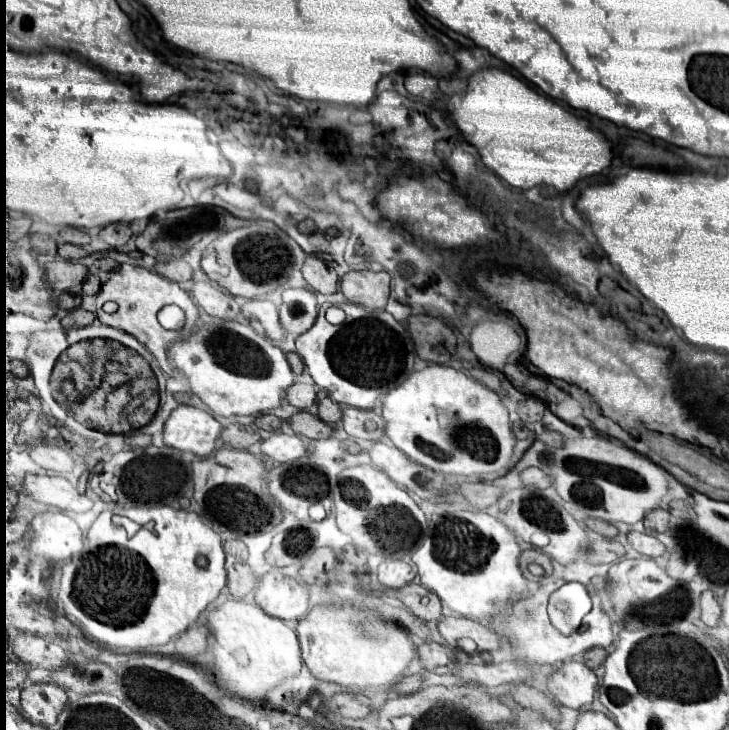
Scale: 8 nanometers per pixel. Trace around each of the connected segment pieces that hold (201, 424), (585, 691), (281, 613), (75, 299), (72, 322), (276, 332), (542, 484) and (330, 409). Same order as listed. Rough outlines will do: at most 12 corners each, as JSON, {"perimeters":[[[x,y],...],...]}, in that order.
{"perimeters":[[[179,405],[165,445],[209,457],[223,427],[213,415]],[[567,661],[549,681],[565,707],[589,705],[597,675],[583,661]],[[265,575],[255,603],[271,617],[299,621],[309,591],[293,577]],[[65,293],[58,307],[71,310],[81,304],[80,295]],[[73,309],[63,327],[83,327],[97,319],[95,313]],[[251,299],[241,317],[263,337],[283,339],[271,301]],[[537,467],[521,473],[525,485],[547,489],[551,479]],[[331,399],[319,403],[319,417],[325,423],[341,421],[341,405]]]}

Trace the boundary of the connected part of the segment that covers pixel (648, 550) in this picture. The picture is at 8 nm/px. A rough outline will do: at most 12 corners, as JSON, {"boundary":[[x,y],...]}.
{"boundary":[[629,533],[627,541],[651,559],[665,555],[665,545],[647,533]]}

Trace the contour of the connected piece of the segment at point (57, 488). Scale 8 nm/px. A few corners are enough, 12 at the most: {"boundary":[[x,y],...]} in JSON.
{"boundary":[[27,475],[25,491],[45,505],[73,509],[79,491],[63,477]]}

